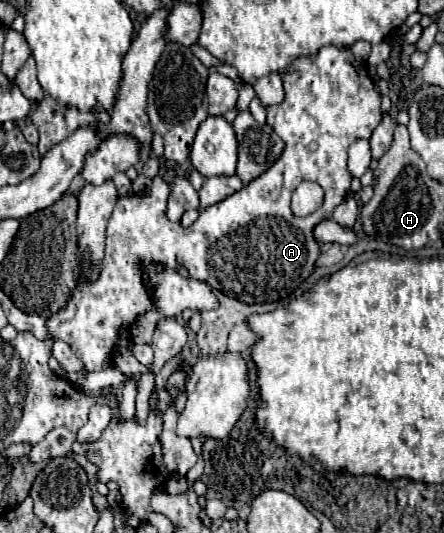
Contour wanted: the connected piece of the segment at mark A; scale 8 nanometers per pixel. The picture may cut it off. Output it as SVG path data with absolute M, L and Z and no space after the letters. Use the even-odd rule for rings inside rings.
M325 46L311 58L297 58L293 62L293 70L283 74L283 86L285 100L267 108L267 124L285 142L281 158L277 158L265 174L257 176L229 198L201 210L199 218L189 228L183 228L179 222L169 222L165 210L171 186L161 176L153 178L149 194L131 194L117 200L107 224L107 248L99 278L91 284L77 284L67 308L47 318L49 334L67 342L85 364L87 372L107 368L111 364L119 326L133 324L137 316L151 310L151 298L141 280L137 262L161 262L169 268L185 266L191 278L207 282L213 290L229 294L229 298L237 298L245 304L277 302L287 298L303 280L311 276L319 258L319 242L313 238L313 226L325 218L331 218L333 210L345 200L351 184L351 174L347 170L347 148L361 138L371 138L371 132L381 122L381 96L367 74L365 62L357 60L349 48L337 46ZM303 180L315 180L325 190L325 202L317 212L297 218L291 212L291 194Z

